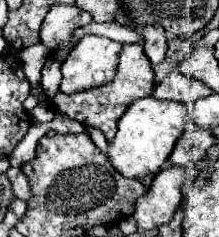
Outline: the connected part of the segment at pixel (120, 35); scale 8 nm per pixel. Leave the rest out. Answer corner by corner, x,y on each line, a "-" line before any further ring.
92,21
90,25
78,29
78,33
74,35
74,43
80,41
80,37
88,35
88,33
94,33
94,35
102,35
102,37
108,37
112,41
118,41
118,43
138,43
138,41
144,41
144,37
140,33
134,33
132,29
128,27
122,27
118,23
96,23

